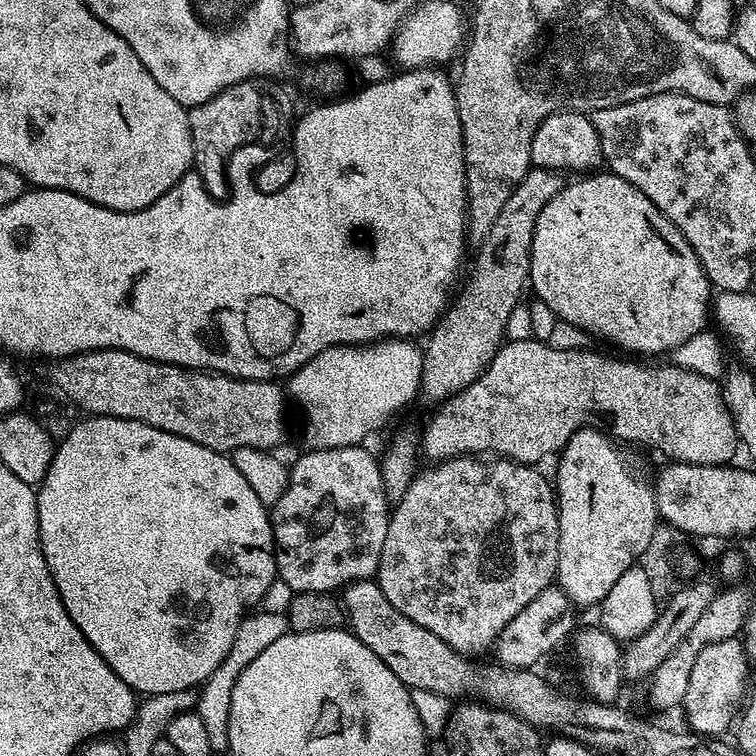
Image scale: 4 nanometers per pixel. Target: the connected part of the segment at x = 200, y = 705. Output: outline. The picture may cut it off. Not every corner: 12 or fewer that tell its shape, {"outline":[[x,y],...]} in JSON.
{"outline":[[252,610],[199,689],[194,711],[213,753],[228,752],[230,698],[242,670],[290,629]]}

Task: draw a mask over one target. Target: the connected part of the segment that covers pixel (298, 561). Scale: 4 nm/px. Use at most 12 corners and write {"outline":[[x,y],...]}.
{"outline":[[364,446],[308,450],[270,508],[289,593],[375,577],[390,501]]}

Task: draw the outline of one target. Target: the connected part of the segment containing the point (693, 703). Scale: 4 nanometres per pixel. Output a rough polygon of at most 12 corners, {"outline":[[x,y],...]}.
{"outline":[[741,645],[703,648],[682,705],[687,727],[716,738],[746,696]]}

